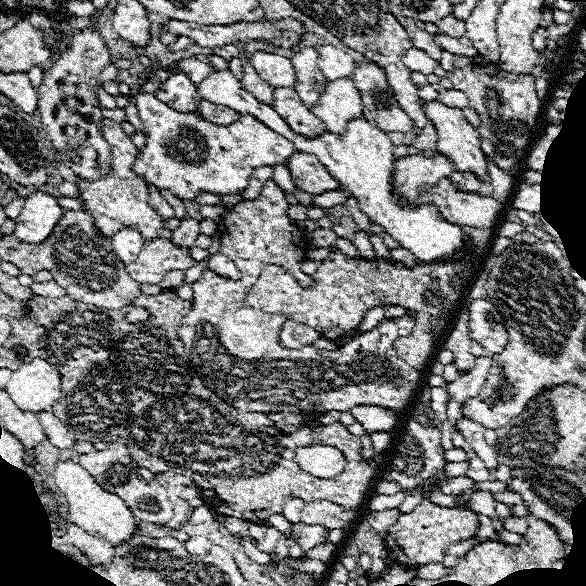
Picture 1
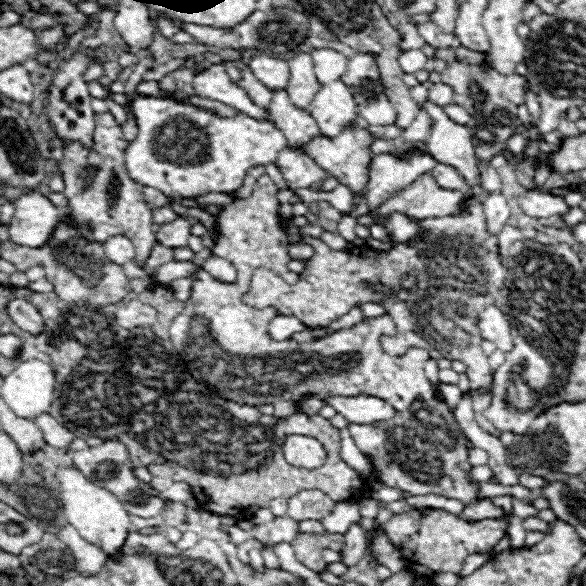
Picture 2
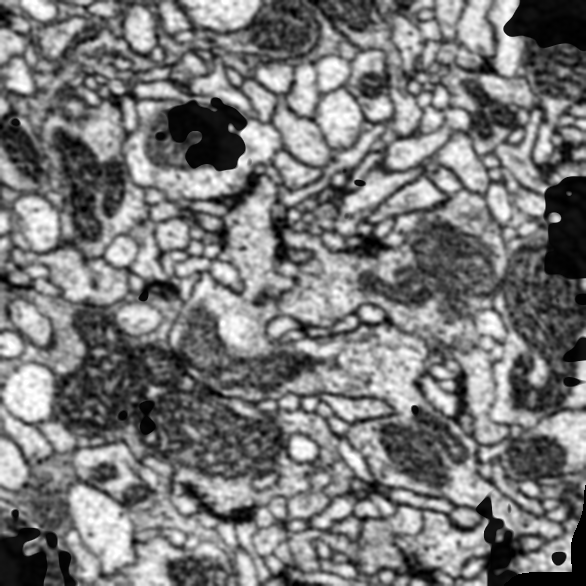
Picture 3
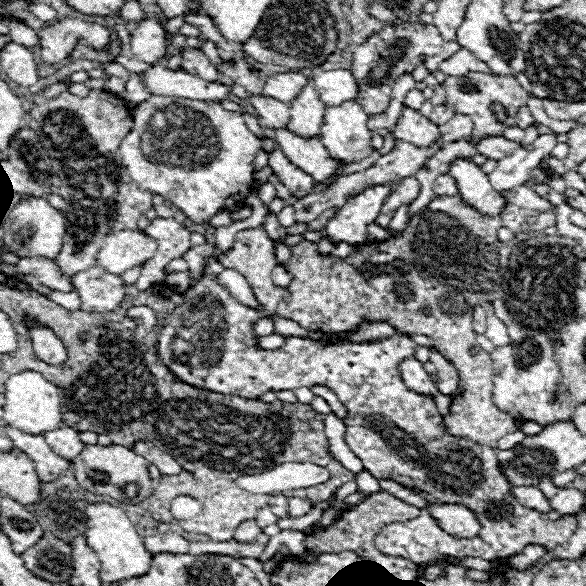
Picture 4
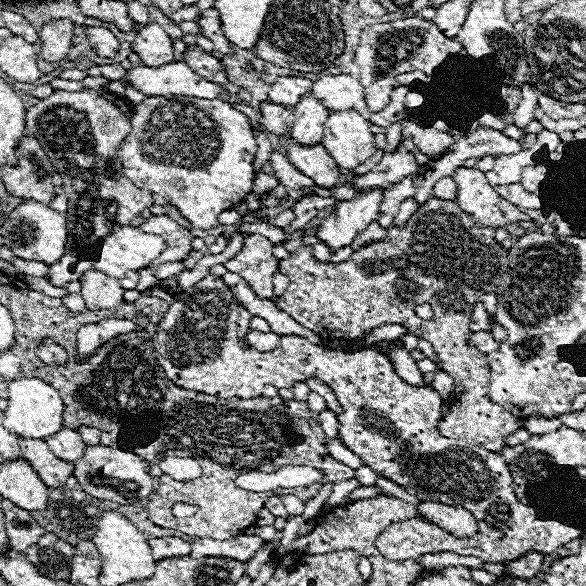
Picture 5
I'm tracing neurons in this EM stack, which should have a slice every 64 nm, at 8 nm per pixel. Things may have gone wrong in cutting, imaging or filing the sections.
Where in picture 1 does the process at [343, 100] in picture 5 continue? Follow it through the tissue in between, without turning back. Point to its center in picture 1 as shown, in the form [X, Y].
[337, 64]

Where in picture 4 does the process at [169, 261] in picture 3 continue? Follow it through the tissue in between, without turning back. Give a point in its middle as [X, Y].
[180, 282]

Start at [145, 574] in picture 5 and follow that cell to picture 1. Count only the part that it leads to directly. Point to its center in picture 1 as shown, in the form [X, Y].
[105, 515]

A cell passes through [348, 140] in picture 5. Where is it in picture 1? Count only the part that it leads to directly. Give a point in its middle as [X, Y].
[342, 103]

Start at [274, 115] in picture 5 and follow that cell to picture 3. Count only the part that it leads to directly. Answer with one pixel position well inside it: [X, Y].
[265, 103]

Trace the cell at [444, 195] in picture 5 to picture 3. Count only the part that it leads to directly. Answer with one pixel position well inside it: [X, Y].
[445, 181]

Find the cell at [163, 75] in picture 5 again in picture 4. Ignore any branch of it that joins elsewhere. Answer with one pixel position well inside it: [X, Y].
[159, 81]

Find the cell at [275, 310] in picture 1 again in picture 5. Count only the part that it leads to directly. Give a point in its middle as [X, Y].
[428, 261]

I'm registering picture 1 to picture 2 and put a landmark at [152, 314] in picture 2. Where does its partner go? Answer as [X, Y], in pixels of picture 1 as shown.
[159, 317]

